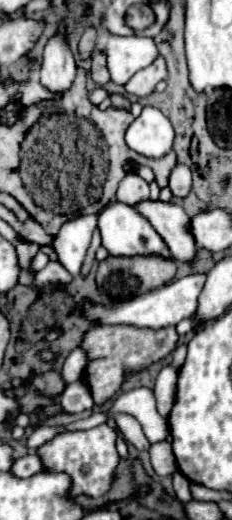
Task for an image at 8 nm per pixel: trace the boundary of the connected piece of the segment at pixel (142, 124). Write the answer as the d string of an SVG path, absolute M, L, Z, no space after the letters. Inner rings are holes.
M143 108L141 116L127 128L125 140L131 150L145 158L163 158L173 150L173 126L157 108Z

